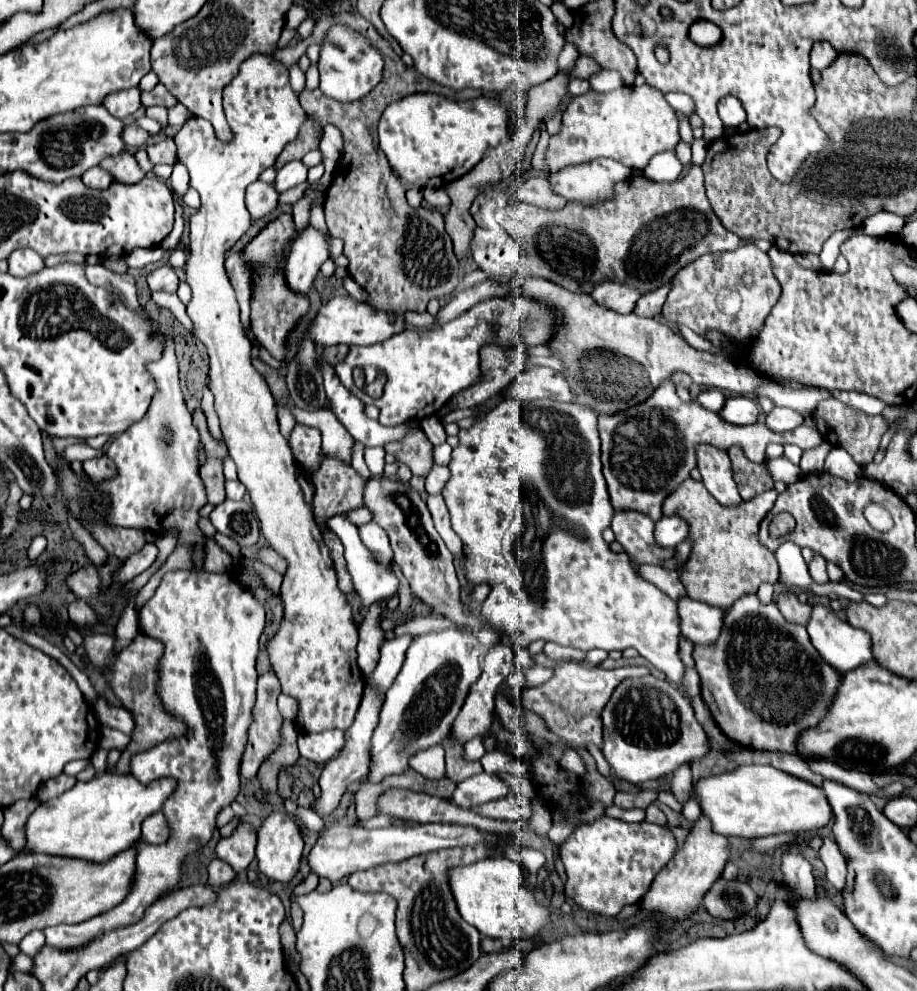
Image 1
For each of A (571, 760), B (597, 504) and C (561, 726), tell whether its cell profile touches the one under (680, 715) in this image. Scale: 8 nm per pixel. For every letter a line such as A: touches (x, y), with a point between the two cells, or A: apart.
A: apart
B: touches (669, 682)
C: touches (610, 699)

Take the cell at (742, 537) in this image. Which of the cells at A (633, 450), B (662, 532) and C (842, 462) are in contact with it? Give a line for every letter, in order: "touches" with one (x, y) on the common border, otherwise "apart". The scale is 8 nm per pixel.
A: touches (670, 494)
B: touches (682, 518)
C: apart

